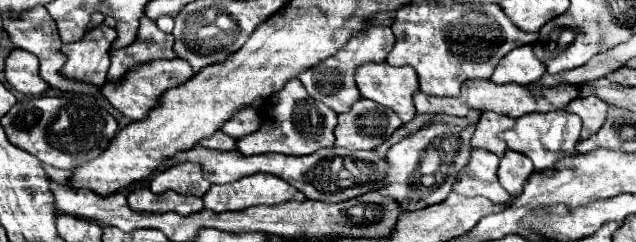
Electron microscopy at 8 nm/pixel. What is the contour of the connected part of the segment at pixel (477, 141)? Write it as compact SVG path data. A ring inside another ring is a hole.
M484 112L476 124L476 132L472 136L472 148L484 148L494 152L496 156L504 156L506 144L500 140L500 132L508 130L514 124L512 118L496 112Z

